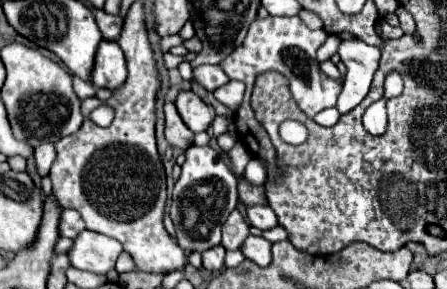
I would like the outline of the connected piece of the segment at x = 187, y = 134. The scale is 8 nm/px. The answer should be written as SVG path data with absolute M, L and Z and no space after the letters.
M172 102L164 104L164 114L166 114L166 140L172 148L180 148L186 150L192 140L194 140L194 132L190 132L190 128L182 122L182 118L176 112L176 106Z

